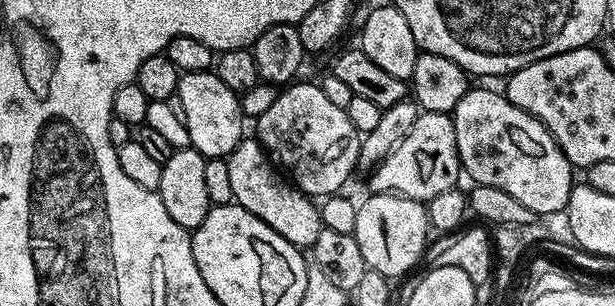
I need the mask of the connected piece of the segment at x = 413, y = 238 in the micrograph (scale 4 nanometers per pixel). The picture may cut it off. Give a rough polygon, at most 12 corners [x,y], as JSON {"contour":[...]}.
{"contour":[[370,193],[354,238],[368,269],[391,279],[423,260],[423,202]]}

